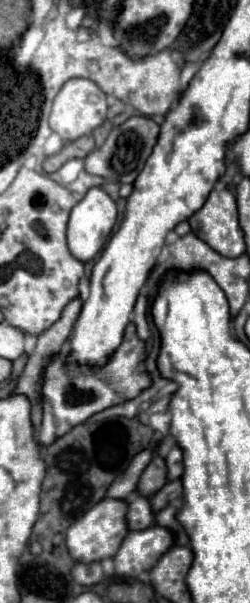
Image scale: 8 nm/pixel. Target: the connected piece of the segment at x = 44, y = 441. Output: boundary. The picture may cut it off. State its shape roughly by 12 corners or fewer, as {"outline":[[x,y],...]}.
{"outline":[[128,324],[106,368],[44,376],[38,444],[50,446],[150,386],[144,342]]}

